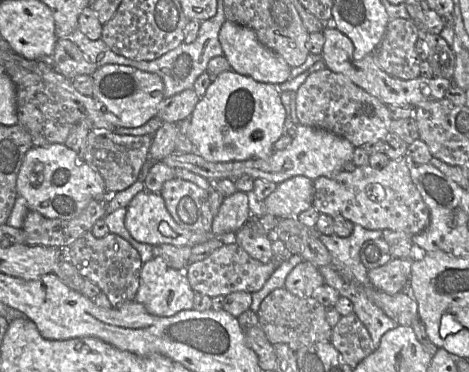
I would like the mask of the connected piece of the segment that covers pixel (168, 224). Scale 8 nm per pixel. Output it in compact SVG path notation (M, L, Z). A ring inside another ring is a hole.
M147 190L139 192L126 209L125 227L131 236L141 243L147 243L152 246L172 244L192 247L215 237L210 232L194 232L178 225L167 210L164 199L160 193L153 193Z

